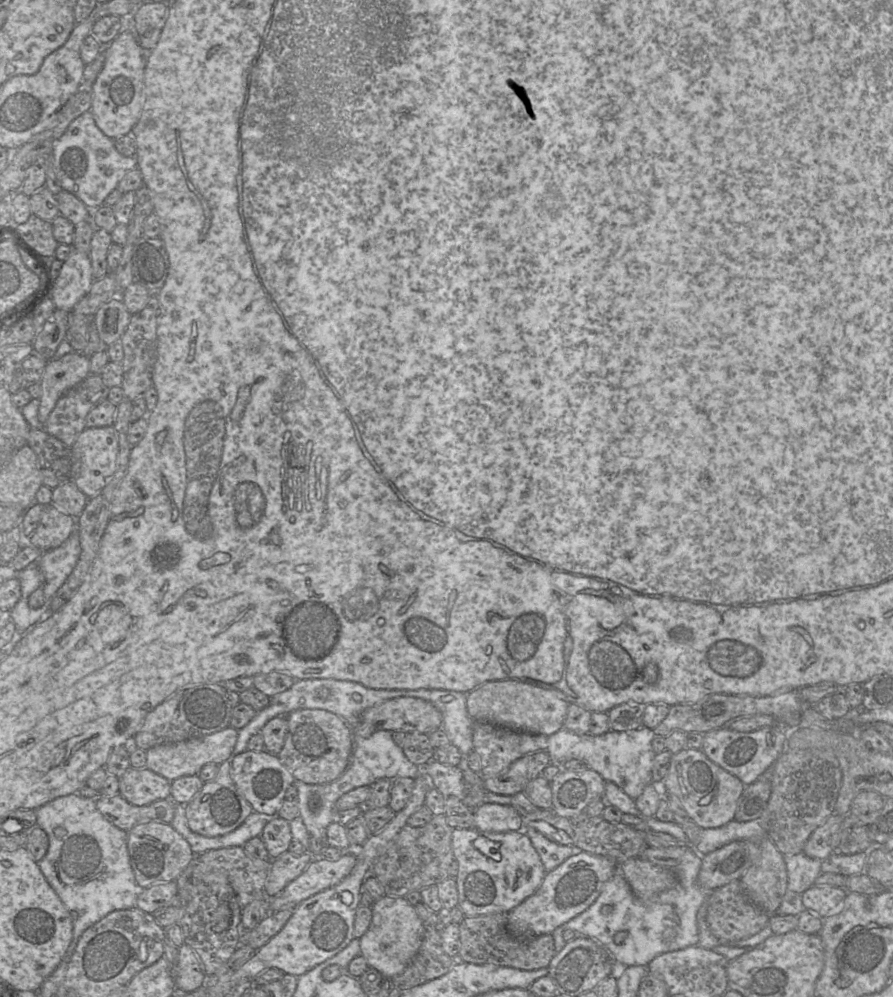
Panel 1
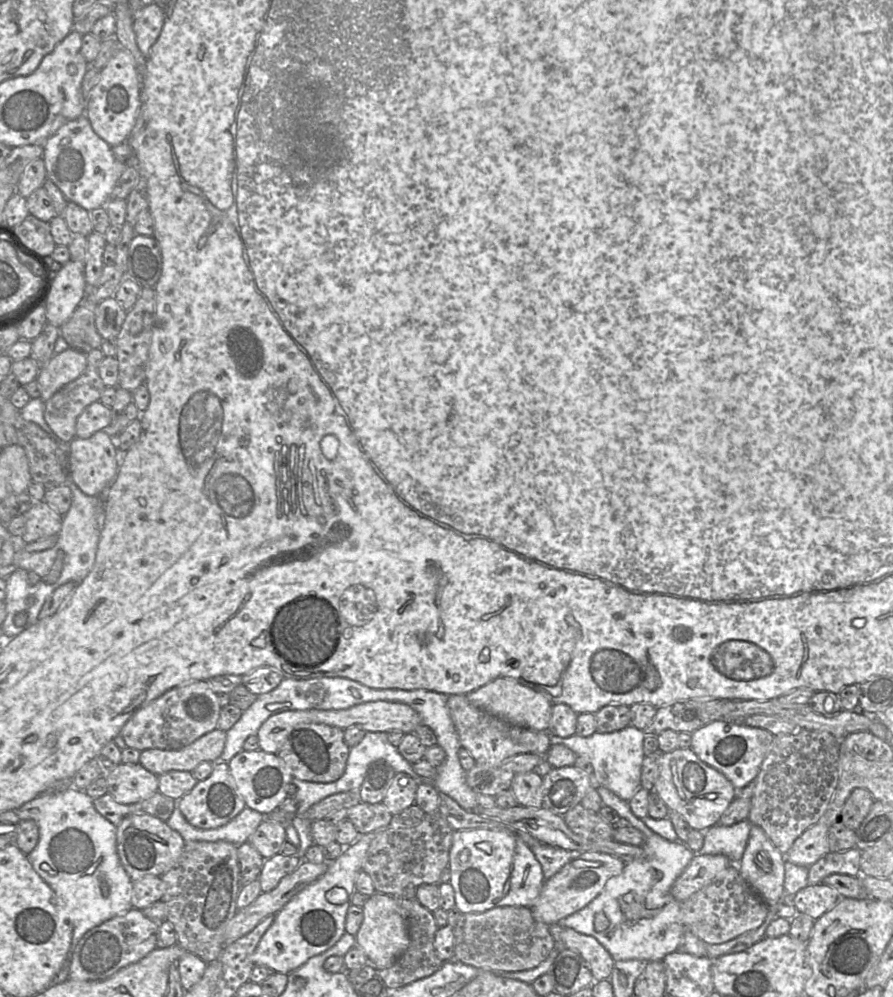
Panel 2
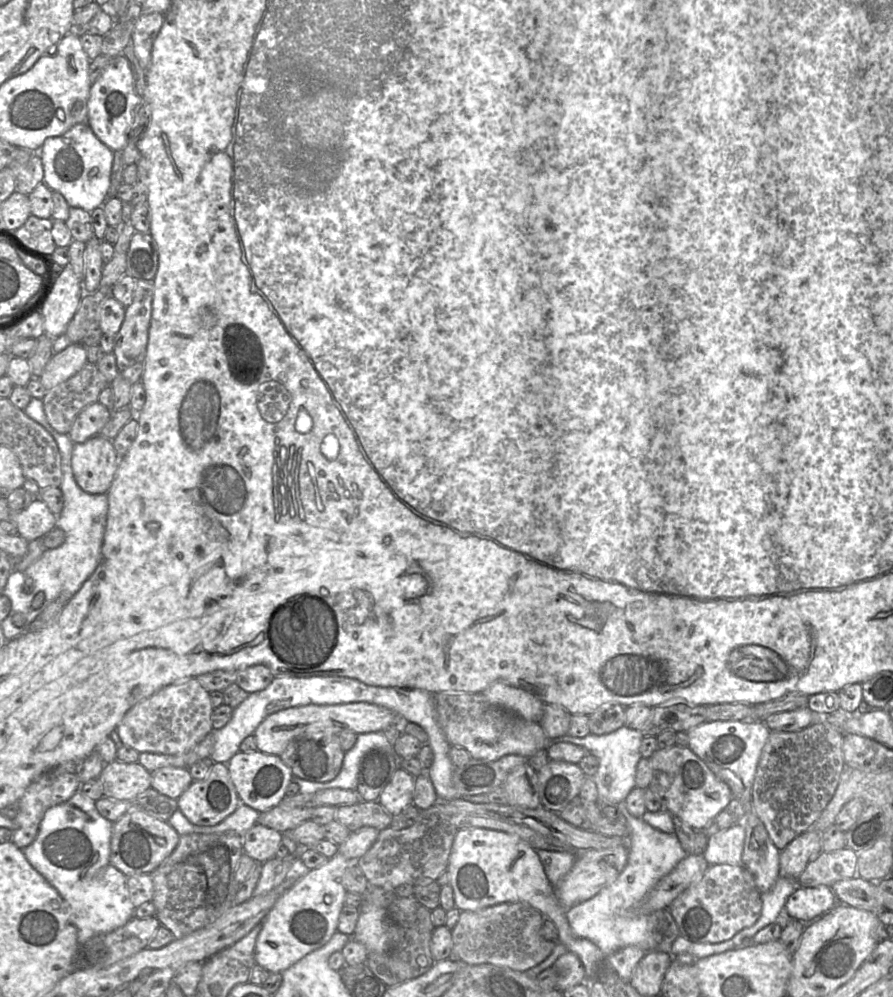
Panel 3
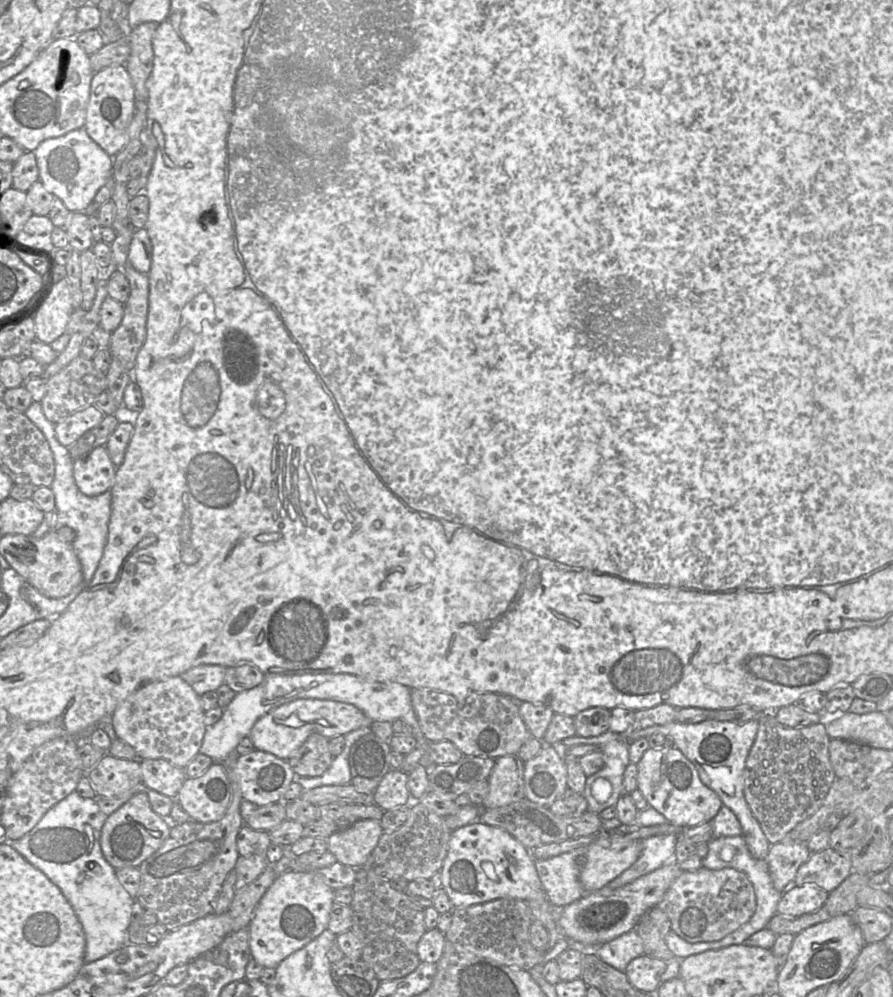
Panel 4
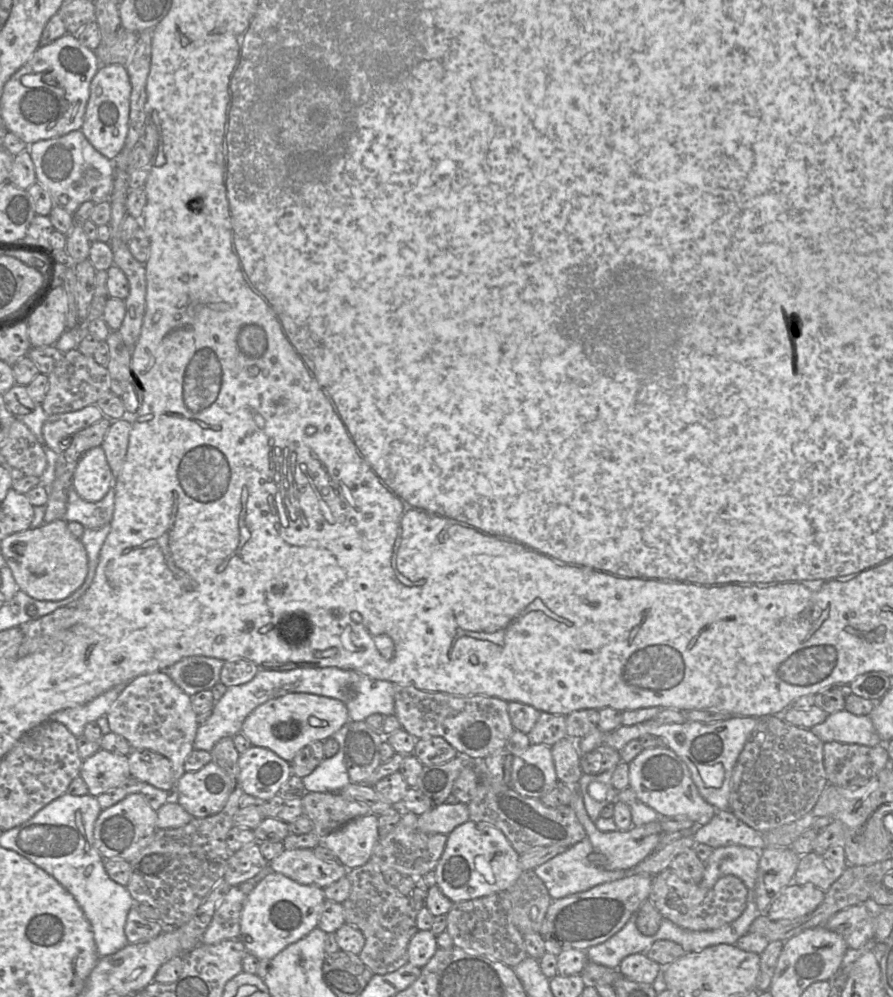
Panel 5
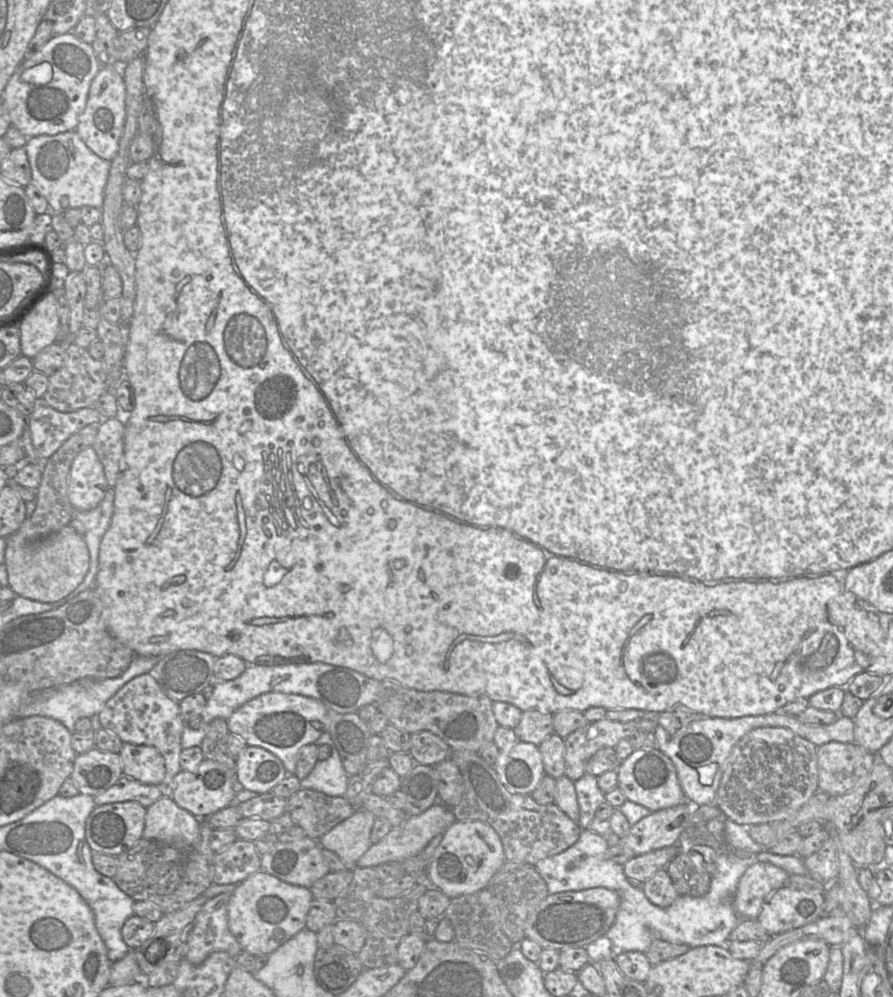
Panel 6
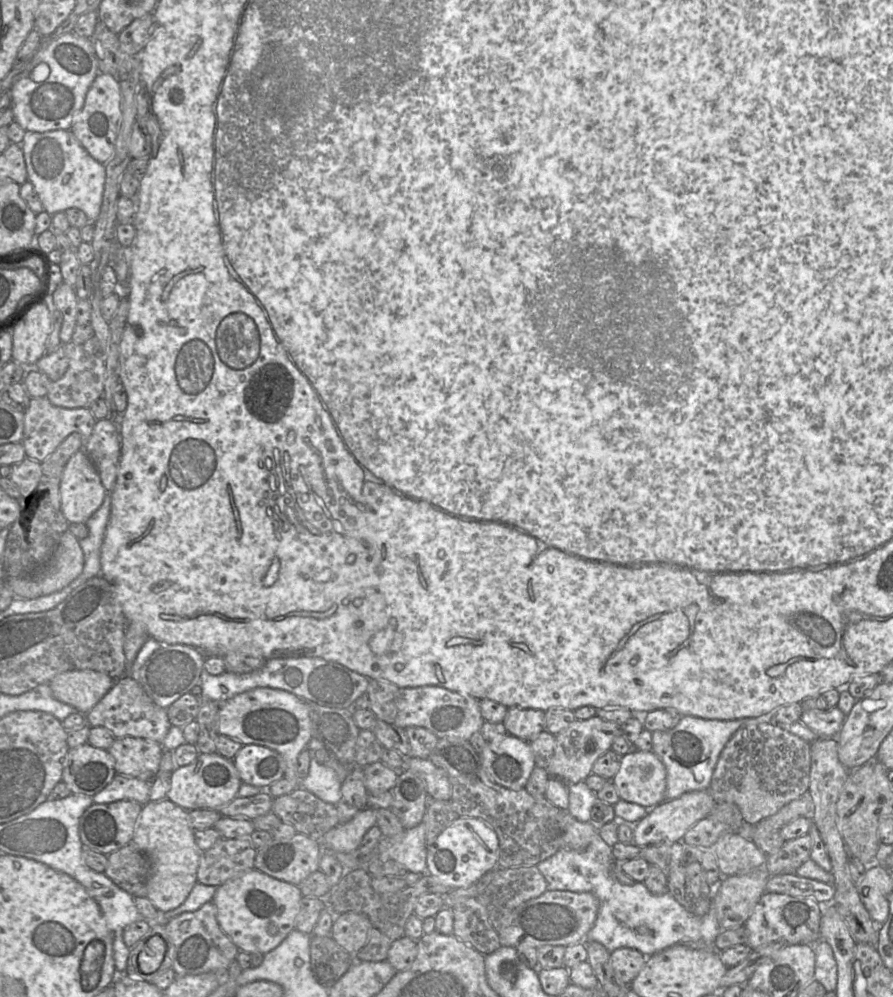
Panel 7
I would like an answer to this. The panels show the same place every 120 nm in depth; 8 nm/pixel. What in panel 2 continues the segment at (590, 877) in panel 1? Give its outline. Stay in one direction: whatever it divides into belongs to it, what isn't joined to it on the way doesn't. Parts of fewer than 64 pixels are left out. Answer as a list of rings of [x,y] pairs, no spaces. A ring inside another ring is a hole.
[[[594,851],[582,853],[544,882],[539,898],[531,907],[533,917],[547,925],[559,923],[588,905],[601,893],[607,881],[621,874],[624,867],[625,863],[612,855]]]

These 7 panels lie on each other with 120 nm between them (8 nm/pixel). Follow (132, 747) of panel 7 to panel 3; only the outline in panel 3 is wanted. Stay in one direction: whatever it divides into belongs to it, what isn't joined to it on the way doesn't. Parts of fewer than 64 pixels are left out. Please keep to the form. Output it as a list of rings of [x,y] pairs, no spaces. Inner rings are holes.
[[[163,767],[151,773],[151,788],[172,799],[178,799],[193,781],[187,768]]]

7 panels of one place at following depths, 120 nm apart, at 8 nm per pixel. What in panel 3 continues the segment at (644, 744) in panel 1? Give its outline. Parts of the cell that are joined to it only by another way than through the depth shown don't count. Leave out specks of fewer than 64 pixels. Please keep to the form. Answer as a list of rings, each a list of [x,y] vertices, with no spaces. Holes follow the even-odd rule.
[[[622,726],[617,730],[603,735],[588,734],[585,737],[571,737],[568,734],[555,739],[549,739],[550,744],[570,743],[583,747],[589,754],[597,757],[599,761],[597,772],[593,775],[593,781],[598,792],[600,805],[624,804],[625,798],[635,789],[636,767],[640,761],[640,745],[643,739],[639,730]]]

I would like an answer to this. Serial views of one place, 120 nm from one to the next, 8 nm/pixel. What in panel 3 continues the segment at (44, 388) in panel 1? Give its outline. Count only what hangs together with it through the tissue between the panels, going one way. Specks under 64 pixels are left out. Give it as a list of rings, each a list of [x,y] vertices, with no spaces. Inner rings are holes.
[[[71,343],[59,353],[54,353],[38,378],[46,391],[68,380],[88,363],[86,348]]]

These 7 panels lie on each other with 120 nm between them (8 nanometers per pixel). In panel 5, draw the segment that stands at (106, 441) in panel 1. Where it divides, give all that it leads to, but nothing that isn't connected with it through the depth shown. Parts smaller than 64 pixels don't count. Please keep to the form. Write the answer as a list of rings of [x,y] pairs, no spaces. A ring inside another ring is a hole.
[[[101,446],[86,452],[75,469],[72,488],[88,502],[97,502],[105,497],[111,487],[115,488],[116,478]]]

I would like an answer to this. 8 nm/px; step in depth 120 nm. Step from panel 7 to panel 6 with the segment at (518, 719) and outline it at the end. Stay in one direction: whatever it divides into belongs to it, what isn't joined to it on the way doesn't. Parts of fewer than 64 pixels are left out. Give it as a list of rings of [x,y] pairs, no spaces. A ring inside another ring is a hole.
[[[538,710],[523,711],[518,725],[513,730],[519,741],[539,746],[554,733],[553,713]]]

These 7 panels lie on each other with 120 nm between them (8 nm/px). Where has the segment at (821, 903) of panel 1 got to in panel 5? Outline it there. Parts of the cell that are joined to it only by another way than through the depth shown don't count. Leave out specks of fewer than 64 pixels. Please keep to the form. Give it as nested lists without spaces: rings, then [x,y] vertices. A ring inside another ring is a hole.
[[[794,882],[786,886],[773,900],[766,914],[771,920],[796,919],[812,914],[823,902],[825,892],[813,884],[796,884]]]

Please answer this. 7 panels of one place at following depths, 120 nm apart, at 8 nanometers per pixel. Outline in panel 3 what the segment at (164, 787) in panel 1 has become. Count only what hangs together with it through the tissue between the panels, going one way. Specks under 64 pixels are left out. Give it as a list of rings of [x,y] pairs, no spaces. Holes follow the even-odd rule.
[[[115,759],[104,765],[98,779],[103,787],[103,795],[113,801],[134,799],[151,787],[151,773],[138,762],[125,763]]]

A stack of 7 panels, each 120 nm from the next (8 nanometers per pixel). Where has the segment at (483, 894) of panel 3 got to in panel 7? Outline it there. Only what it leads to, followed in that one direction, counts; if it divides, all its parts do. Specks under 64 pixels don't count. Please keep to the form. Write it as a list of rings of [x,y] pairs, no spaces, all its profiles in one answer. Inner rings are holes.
[[[459,816],[447,826],[432,845],[427,846],[426,873],[450,889],[467,887],[498,867],[499,840],[484,820]]]

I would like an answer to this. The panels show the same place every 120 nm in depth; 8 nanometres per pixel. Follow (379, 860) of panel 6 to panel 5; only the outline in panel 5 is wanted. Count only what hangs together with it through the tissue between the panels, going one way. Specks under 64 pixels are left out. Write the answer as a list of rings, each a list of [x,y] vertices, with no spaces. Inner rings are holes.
[[[440,804],[418,816],[418,829],[427,834],[448,835],[469,820],[467,804]]]

